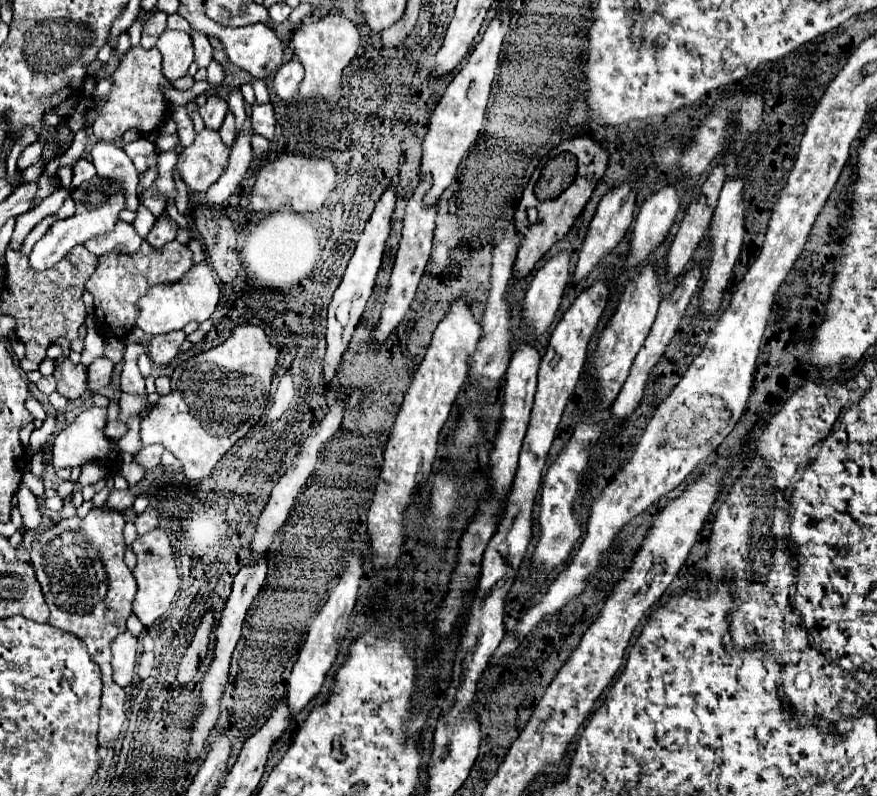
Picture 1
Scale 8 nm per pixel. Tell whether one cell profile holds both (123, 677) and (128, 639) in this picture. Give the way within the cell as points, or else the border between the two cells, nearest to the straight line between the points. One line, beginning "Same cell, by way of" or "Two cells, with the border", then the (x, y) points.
Same cell, by way of (129, 658)

